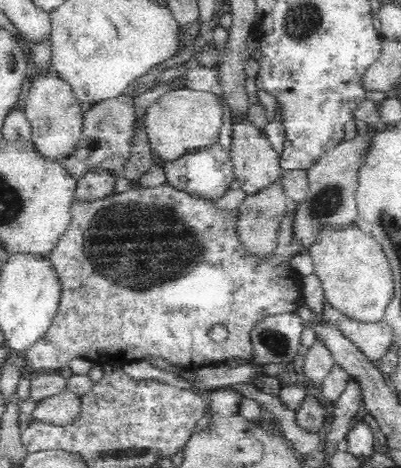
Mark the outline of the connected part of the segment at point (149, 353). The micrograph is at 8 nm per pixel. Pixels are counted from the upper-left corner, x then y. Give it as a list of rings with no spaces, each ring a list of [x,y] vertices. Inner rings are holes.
[[[169,182],[161,184],[157,187],[132,187],[127,191],[109,192],[105,197],[99,199],[78,199],[73,198],[69,205],[67,225],[59,234],[57,243],[50,249],[51,258],[61,274],[61,282],[63,282],[63,298],[59,305],[57,315],[51,322],[51,325],[44,331],[26,350],[23,356],[30,365],[33,372],[41,372],[57,370],[64,367],[65,362],[70,357],[78,357],[89,360],[90,362],[98,361],[103,364],[127,363],[133,360],[147,360],[149,357],[158,357],[162,361],[166,361],[168,365],[176,367],[177,370],[189,371],[193,367],[201,364],[220,363],[227,364],[234,361],[239,365],[258,365],[257,356],[253,352],[252,339],[250,333],[255,324],[271,315],[281,315],[283,313],[300,312],[303,310],[305,295],[303,295],[304,281],[303,277],[293,269],[291,261],[305,252],[303,240],[295,234],[295,217],[297,210],[284,209],[282,218],[276,227],[276,235],[274,237],[274,246],[270,252],[257,254],[253,250],[249,250],[241,234],[239,234],[239,219],[241,219],[241,210],[222,209],[218,206],[216,199],[201,199],[191,194],[191,192],[180,190]],[[183,279],[181,285],[177,285],[177,281]],[[215,325],[223,325],[228,331],[227,337],[221,342],[216,342],[209,337],[211,327]]]

